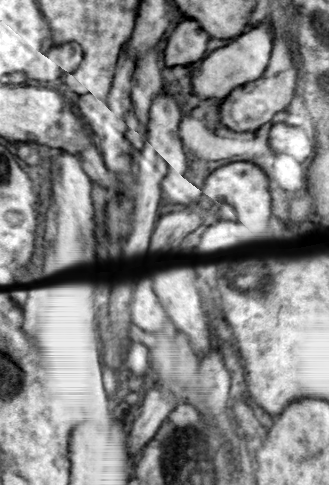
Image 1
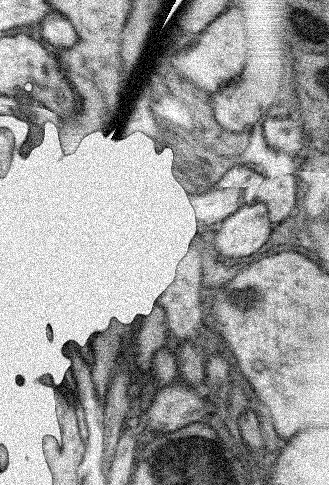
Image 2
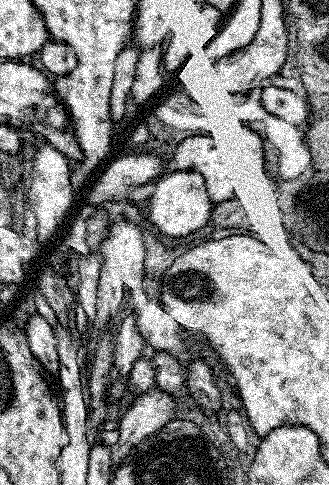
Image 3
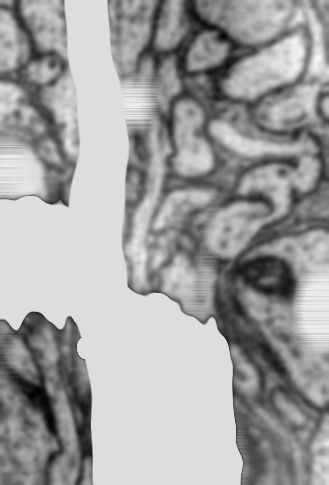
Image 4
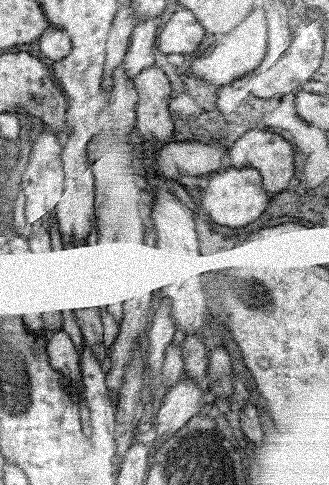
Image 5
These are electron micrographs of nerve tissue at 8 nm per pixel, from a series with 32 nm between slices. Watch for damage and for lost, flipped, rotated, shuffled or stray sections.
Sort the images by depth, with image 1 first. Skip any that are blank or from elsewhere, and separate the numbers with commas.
1, 4, 3, 5, 2

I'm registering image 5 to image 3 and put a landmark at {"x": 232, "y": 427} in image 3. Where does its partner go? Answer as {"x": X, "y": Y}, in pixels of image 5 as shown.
{"x": 247, "y": 424}

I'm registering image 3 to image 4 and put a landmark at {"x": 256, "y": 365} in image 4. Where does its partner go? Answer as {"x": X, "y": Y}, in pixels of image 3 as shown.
{"x": 220, "y": 389}

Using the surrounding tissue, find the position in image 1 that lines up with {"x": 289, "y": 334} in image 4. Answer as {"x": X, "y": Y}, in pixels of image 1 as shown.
{"x": 260, "y": 332}

